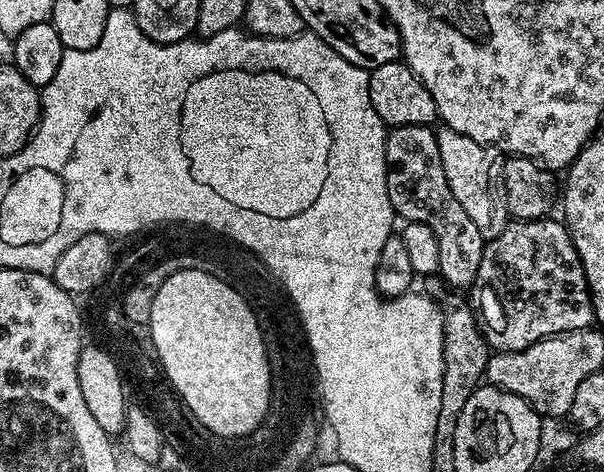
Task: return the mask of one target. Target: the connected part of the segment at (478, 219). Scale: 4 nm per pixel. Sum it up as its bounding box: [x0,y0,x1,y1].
[436,125,507,241]

